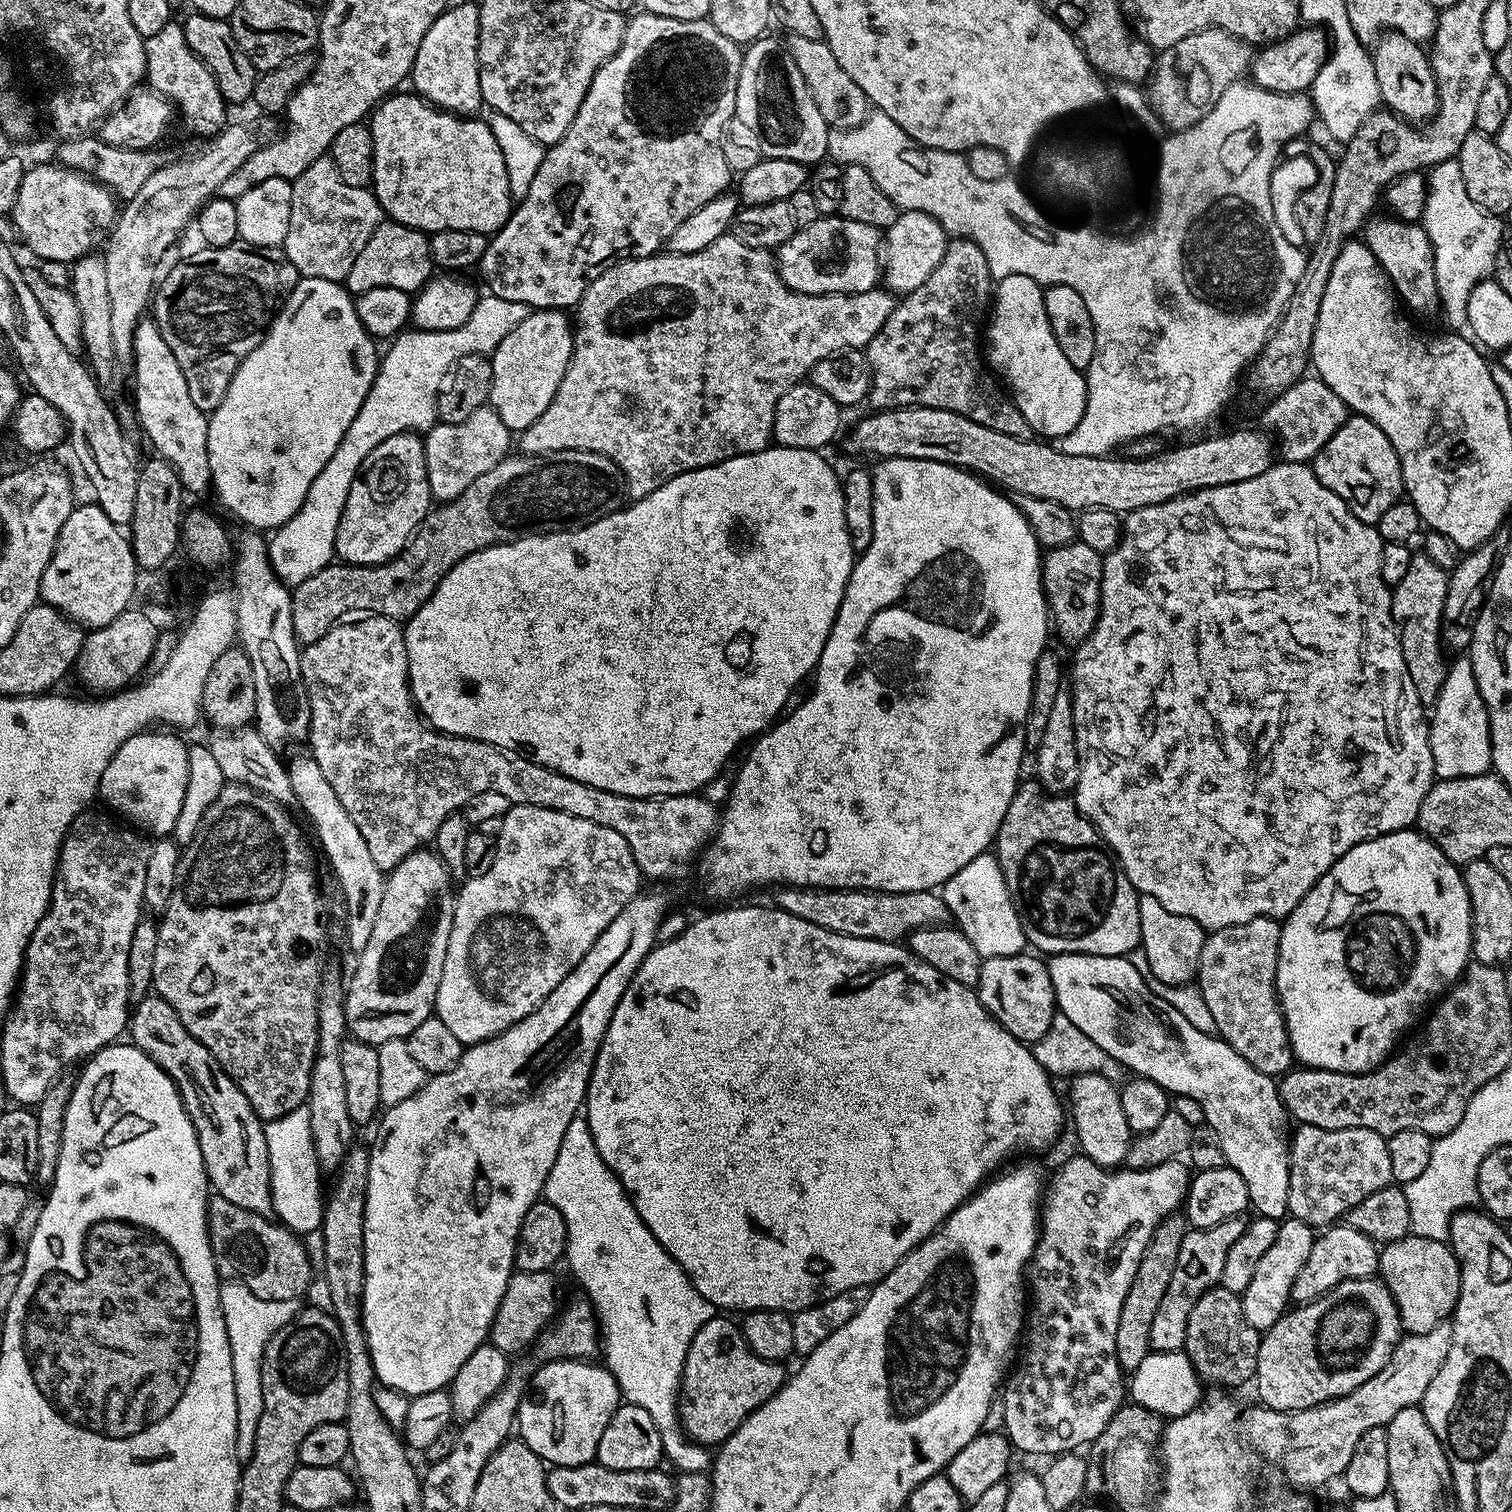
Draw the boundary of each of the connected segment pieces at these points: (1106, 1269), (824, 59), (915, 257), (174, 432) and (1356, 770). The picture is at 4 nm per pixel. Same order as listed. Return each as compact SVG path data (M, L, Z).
M1075 1154L1056 1173L1052 1176L1052 1181L1047 1181L1046 1191L1042 1196L1042 1211L1038 1216L1038 1239L1036 1241L1036 1249L1032 1255L1032 1259L1026 1269L1026 1284L1030 1289L1030 1307L1026 1312L1026 1343L1023 1345L1022 1351L1018 1356L1018 1363L1011 1369L1010 1375L1007 1377L1006 1383L1002 1388L1002 1399L1006 1406L1006 1418L1004 1419L1003 1431L1006 1433L1009 1442L1012 1443L1013 1449L1017 1453L1029 1452L1032 1456L1044 1456L1043 1458L1055 1458L1057 1456L1063 1456L1065 1454L1075 1453L1080 1450L1080 1447L1091 1445L1093 1440L1099 1438L1102 1434L1102 1430L1106 1430L1106 1426L1110 1422L1110 1418L1114 1418L1114 1414L1126 1400L1126 1373L1121 1368L1118 1358L1116 1357L1116 1339L1118 1338L1118 1314L1122 1310L1122 1302L1126 1302L1126 1290L1130 1290L1130 1282L1134 1282L1134 1274L1138 1270L1138 1262L1142 1262L1142 1254L1146 1254L1146 1246L1150 1242L1150 1238L1154 1234L1154 1230L1166 1219L1166 1217L1173 1215L1183 1205L1185 1196L1188 1195L1188 1182L1190 1179L1190 1168L1187 1163L1181 1162L1179 1159L1171 1160L1170 1162L1162 1162L1162 1166L1154 1166L1153 1168L1138 1168L1135 1170L1109 1170L1107 1168L1099 1168L1089 1156L1083 1154Z
M789 35L787 39L787 50L794 62L798 62L798 70L802 70L802 78L806 78L806 86L810 86L810 94L822 118L826 118L829 129L853 128L861 124L870 111L868 95L854 78L850 78L850 74L846 74L846 70L842 70L838 58L834 58L834 50L830 50L823 38L815 40Z
M901 211L894 226L890 226L882 236L883 287L893 294L918 290L918 286L922 286L926 278L934 274L938 262L942 262L949 243L949 233L930 214Z
M145 318L138 322L134 330L134 346L132 347L132 396L136 399L136 420L144 431L146 439L152 443L152 448L159 459L170 462L182 482L185 493L208 492L212 486L210 474L210 450L208 449L208 416L194 406L190 398L190 390L186 386L186 378L182 375L182 366L178 366L178 358L166 346L166 338L158 330L156 321Z
M1273 463L1258 478L1246 478L1246 482L1234 482L1230 486L1203 488L1197 492L1187 492L1173 500L1167 500L1154 506L1142 506L1127 513L1122 520L1120 541L1114 550L1104 556L1102 570L1102 594L1100 595L1100 617L1083 644L1079 644L1071 653L1070 689L1072 709L1074 710L1074 738L1078 746L1078 782L1074 789L1076 809L1100 831L1100 839L1108 845L1113 856L1120 861L1126 878L1136 887L1140 896L1153 896L1174 914L1194 918L1205 930L1215 930L1226 926L1238 926L1250 922L1259 916L1283 918L1288 916L1302 902L1302 898L1319 882L1320 876L1334 866L1354 846L1391 832L1403 832L1416 823L1416 815L1422 806L1422 798L1432 789L1436 771L1434 758L1428 741L1428 725L1425 705L1418 702L1418 690L1410 682L1410 670L1406 670L1406 658L1402 658L1400 633L1392 617L1392 588L1382 582L1382 550L1385 542L1378 530L1371 524L1364 524L1318 478L1308 464Z

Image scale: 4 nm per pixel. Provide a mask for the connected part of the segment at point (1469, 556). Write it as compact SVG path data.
M1501 530L1484 544L1471 549L1467 554L1459 557L1455 568L1451 569L1446 590L1446 606L1444 607L1444 629L1442 639L1449 649L1456 654L1472 647L1472 628L1476 619L1480 617L1480 610L1484 607L1488 591L1496 577L1496 569L1500 567L1500 557L1504 554L1504 546L1509 543L1507 531Z

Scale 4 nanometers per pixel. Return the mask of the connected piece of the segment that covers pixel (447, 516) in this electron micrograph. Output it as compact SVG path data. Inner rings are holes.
M558 450L541 456L509 454L502 462L498 462L498 466L494 466L494 470L486 470L482 478L470 482L470 486L466 486L458 498L445 500L433 507L419 528L412 533L408 545L393 560L374 566L333 562L318 570L318 574L306 578L306 582L295 585L291 589L294 634L301 645L318 642L318 638L322 638L347 617L344 616L347 612L385 616L397 622L407 622L428 602L438 582L455 564L460 564L462 558L483 548L495 548L509 544L511 540L535 536L541 532L566 532L570 526L595 524L598 518L612 515L618 507L616 484L618 488L618 469L614 461L590 450Z

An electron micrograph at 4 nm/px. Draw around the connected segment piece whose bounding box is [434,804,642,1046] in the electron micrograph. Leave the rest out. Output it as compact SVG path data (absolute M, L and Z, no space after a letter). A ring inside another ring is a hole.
M513 804L503 813L504 821L502 822L502 830L500 835L496 837L496 853L494 854L494 866L490 866L490 870L481 876L468 876L463 881L464 885L459 885L456 892L456 905L454 906L454 918L450 926L450 942L446 942L446 962L442 966L442 982L438 982L438 994L436 995L436 1007L434 1016L441 1019L446 1024L447 1029L458 1038L458 1042L464 1046L473 1044L481 1044L484 1040L494 1038L498 1034L505 1032L510 1026L514 1026L518 1022L522 1022L522 1018L526 1018L531 1012L536 1012L538 1006L542 1006L542 1002L554 990L554 986L558 986L558 982L562 982L562 978L566 978L566 974L570 974L570 970L574 970L574 966L578 966L578 962L582 962L582 958L586 958L586 950L590 950L590 946L594 946L594 942L598 942L598 938L602 934L602 930L606 930L606 926L610 926L610 922L614 922L614 918L618 918L618 914L630 901L641 891L642 873L640 867L634 862L634 854L630 850L630 846L626 846L626 838L622 838L622 834L618 834L618 830L610 830L610 826L602 826L598 822L590 822L586 818L578 818L574 814L566 814L558 810L550 810L546 806L534 806L533 804Z

